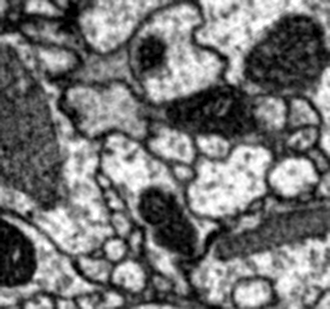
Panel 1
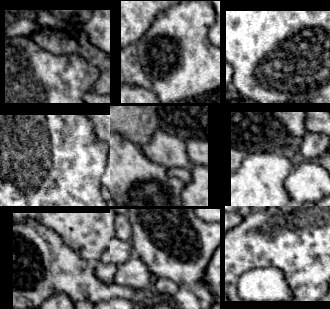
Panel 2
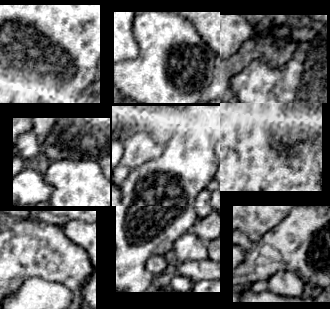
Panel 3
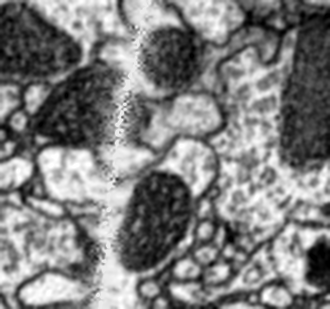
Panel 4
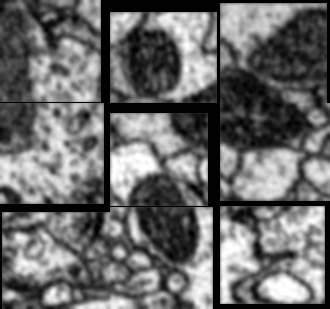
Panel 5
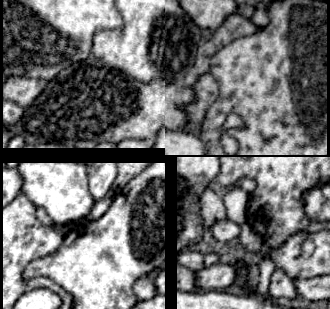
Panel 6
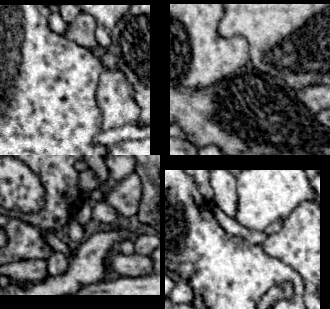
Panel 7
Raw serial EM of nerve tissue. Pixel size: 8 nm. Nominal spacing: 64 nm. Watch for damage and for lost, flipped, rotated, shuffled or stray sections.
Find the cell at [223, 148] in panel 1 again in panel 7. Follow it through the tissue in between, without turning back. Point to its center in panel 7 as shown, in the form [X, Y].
[225, 185]

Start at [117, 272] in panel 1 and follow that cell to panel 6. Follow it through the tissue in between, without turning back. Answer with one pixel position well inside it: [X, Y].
[191, 260]

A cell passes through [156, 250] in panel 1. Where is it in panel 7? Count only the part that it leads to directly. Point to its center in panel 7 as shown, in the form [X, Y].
[228, 276]

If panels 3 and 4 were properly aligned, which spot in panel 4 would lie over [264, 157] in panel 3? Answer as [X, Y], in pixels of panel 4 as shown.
[279, 181]

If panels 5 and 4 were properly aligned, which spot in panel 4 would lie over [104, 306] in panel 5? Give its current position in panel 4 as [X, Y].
[226, 306]

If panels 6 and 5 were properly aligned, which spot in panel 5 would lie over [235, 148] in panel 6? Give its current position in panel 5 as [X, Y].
[84, 146]

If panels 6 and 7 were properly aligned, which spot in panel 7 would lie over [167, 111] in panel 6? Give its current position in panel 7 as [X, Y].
[143, 115]

